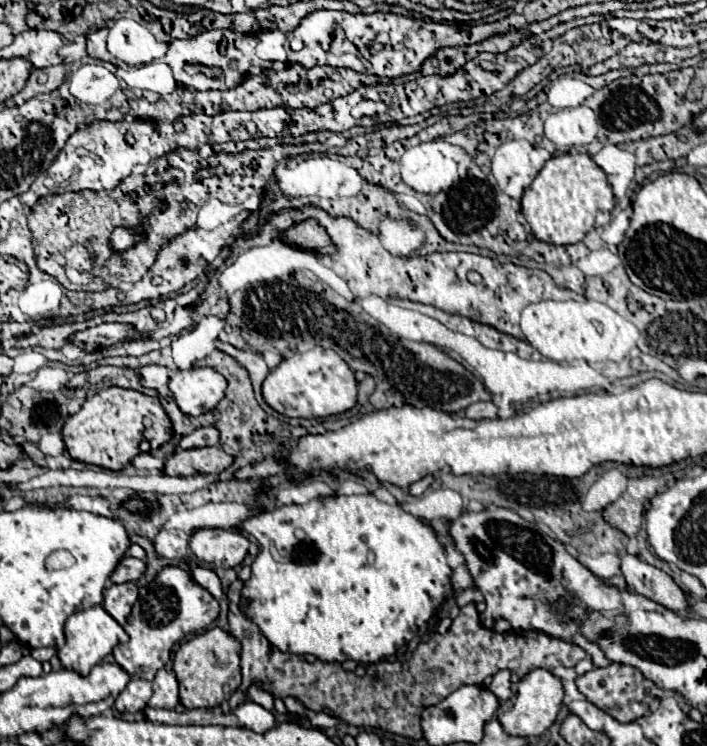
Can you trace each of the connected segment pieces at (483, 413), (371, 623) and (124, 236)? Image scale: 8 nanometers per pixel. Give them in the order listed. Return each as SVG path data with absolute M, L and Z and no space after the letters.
M476 402L476 404L470 404L470 408L466 408L462 416L472 420L492 420L496 418L496 410L498 408L494 402Z
M332 494L332 496L318 496L306 504L290 504L290 506L278 506L274 510L260 510L258 514L252 514L250 518L242 520L232 530L240 530L240 532L254 536L260 546L260 552L252 562L252 576L240 592L240 608L242 608L242 612L246 612L248 620L254 620L254 624L258 624L260 632L280 652L290 652L290 654L298 654L298 656L312 654L318 660L326 660L326 662L354 660L354 662L362 662L362 664L376 664L378 660L384 660L384 658L396 654L398 648L406 646L418 634L418 630L432 616L438 614L438 610L444 606L444 602L452 594L452 582L450 582L452 570L446 562L444 546L438 542L434 528L428 522L408 514L400 504L380 502L374 494L352 494L352 496Z
M116 228L112 238L110 238L110 246L118 252L124 252L128 250L130 246L134 246L138 240L142 238L142 234L134 232L134 230L126 230L126 228Z

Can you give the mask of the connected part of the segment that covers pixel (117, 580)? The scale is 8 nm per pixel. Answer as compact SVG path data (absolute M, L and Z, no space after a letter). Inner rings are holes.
M122 558L122 562L116 566L114 574L110 576L110 580L114 584L124 584L124 582L136 582L142 574L146 572L146 564L144 560L138 560L138 558Z

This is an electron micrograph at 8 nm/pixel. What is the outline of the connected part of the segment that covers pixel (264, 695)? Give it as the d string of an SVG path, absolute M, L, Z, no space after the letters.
M252 686L252 688L248 690L248 700L260 704L262 708L266 708L266 710L270 710L270 712L274 710L274 698L272 698L268 692L264 692L264 690L256 688L256 686Z

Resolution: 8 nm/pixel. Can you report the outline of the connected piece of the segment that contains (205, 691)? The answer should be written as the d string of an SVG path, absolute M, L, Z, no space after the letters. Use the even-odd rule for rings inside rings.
M210 628L202 634L192 636L186 640L174 654L174 674L180 684L180 702L184 708L214 708L220 706L226 700L224 684L230 684L230 690L236 690L240 686L238 672L234 672L234 658L240 658L240 644L230 636L230 632L224 632L222 628ZM216 658L226 658L224 662L228 668L220 668L216 664Z

